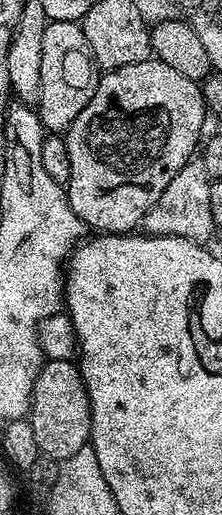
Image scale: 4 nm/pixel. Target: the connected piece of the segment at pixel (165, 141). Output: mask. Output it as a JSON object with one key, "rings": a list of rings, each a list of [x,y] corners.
{"rings":[[[149,60],[107,71],[97,81],[90,104],[78,112],[66,131],[70,152],[70,181],[66,184],[66,193],[70,208],[84,221],[85,227],[101,234],[135,231],[158,196],[166,192],[166,184],[178,176],[187,162],[193,161],[205,133],[204,114],[206,103],[201,83],[182,76],[182,72],[174,72],[170,64]]]}

